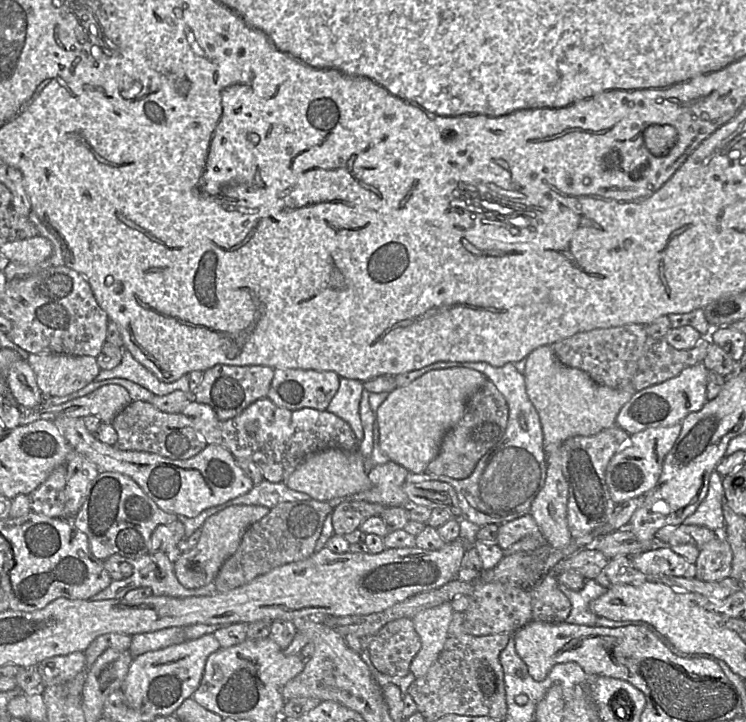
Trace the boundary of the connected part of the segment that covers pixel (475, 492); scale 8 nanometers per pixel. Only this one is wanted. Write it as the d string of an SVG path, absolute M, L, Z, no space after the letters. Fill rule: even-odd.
M440 361L418 370L392 376L395 378L396 386L401 387L412 383L431 370L453 367L470 368L481 372L503 394L509 408L505 433L480 458L474 471L467 478L454 479L446 475L409 472L405 482L418 483L439 480L450 484L456 492L462 517L479 527L486 524L501 525L530 514L534 499L544 487L547 463L539 415L527 395L524 375L516 370L514 363L494 367L486 362ZM520 415L524 416L526 427L520 425Z

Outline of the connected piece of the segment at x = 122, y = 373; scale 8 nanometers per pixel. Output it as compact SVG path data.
M123 349L121 362L113 369L100 369L95 381L112 378L123 378L135 382L151 391L156 396L167 395L177 390L190 394L189 379L187 375L182 376L172 383L164 383L140 364L130 352L125 349Z

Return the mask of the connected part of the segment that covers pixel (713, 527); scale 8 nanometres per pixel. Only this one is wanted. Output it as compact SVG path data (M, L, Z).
M712 472L709 478L708 491L693 514L688 516L683 524L705 527L714 532L722 532L725 526L723 515L724 489L723 477Z

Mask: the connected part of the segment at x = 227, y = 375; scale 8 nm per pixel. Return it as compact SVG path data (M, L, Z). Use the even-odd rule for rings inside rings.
M218 364L203 372L201 383L191 398L210 406L218 419L225 421L240 414L250 404L266 398L274 376L274 369L264 365L232 366Z

